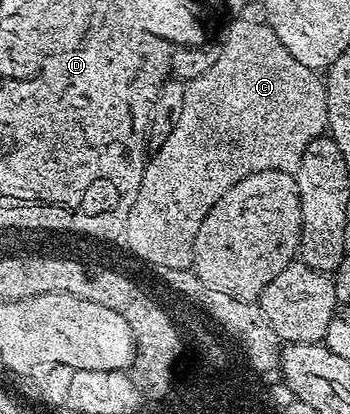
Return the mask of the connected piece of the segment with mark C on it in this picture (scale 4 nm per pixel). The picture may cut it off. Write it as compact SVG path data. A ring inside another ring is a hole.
M234 21L228 28L228 37L222 40L218 62L188 84L178 126L174 126L170 138L147 157L128 227L132 247L148 260L157 260L171 268L188 268L198 226L202 226L214 202L218 202L234 182L262 170L295 174L302 150L328 127L326 84L316 76L319 75L313 69L302 66L302 62L286 51L267 23Z

